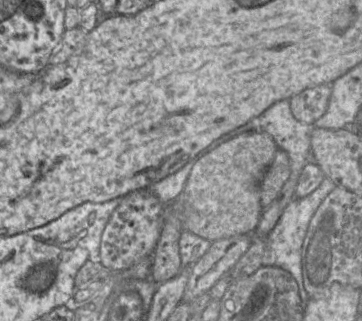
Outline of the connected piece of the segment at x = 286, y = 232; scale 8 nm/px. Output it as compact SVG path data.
M324 178L321 184L308 196L304 198L293 198L285 207L281 217L273 230L266 237L266 247L262 257L262 266L275 266L288 271L298 285L300 291L305 291L302 277L302 245L312 216L329 195L336 188L336 184L329 178Z

